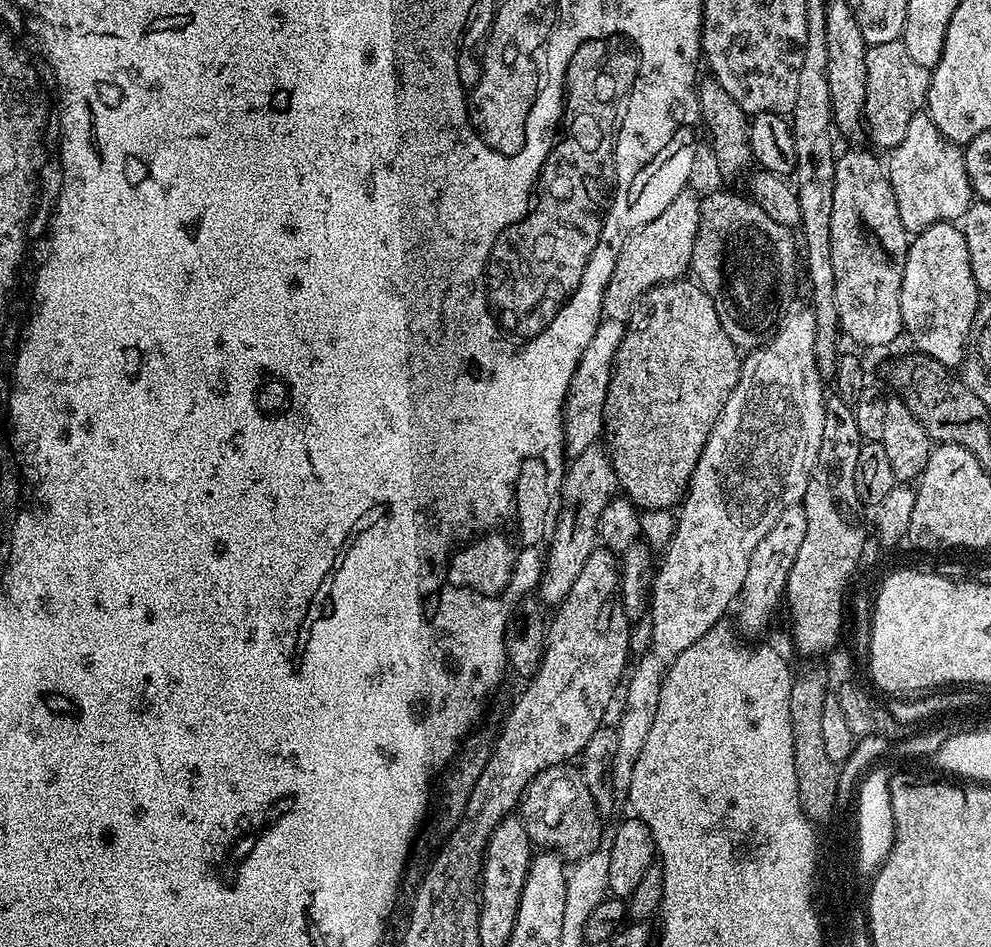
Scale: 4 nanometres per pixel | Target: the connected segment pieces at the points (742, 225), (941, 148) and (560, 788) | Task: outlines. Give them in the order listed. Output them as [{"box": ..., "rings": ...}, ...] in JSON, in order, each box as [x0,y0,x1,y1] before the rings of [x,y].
[{"box":[690,192,796,350],"rings":[[[712,192],[701,199],[700,225],[692,247],[690,272],[695,283],[714,302],[722,330],[726,330],[730,342],[734,342],[738,349],[751,350],[767,344],[782,319],[780,303],[784,300],[784,288],[790,287],[796,280],[796,240],[792,234],[791,227],[774,222],[747,195]]]},{"box":[887,110,974,234],"rings":[[[921,110],[910,118],[906,138],[902,138],[899,146],[891,149],[887,156],[888,181],[898,202],[902,226],[906,226],[908,233],[919,234],[935,224],[959,221],[974,203],[963,147],[947,140],[938,126],[934,126],[927,111]]]},{"box":[518,764,602,862],"rings":[[[559,764],[539,772],[528,784],[518,805],[518,815],[526,826],[526,834],[540,850],[554,850],[565,861],[575,862],[600,847],[602,813],[590,794],[590,786],[582,778],[579,767]]]}]

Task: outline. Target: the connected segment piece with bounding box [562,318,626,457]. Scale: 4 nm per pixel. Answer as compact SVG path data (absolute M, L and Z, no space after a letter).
M601 319L586 350L582 350L582 358L572 375L562 413L564 450L569 457L582 454L582 450L586 450L591 444L595 444L601 439L604 430L606 390L612 381L612 365L616 362L616 351L624 337L625 327L626 324L623 320Z

